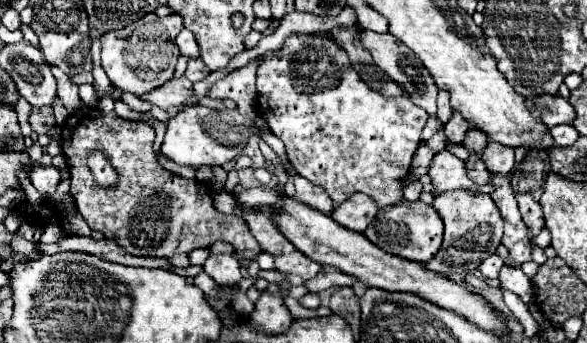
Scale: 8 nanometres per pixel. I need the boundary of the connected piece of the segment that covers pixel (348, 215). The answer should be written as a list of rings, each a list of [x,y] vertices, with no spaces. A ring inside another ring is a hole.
[[[363,193],[351,195],[347,201],[337,205],[331,213],[335,223],[339,223],[345,229],[359,231],[359,233],[367,229],[367,225],[373,221],[375,215],[377,215],[375,201]]]

